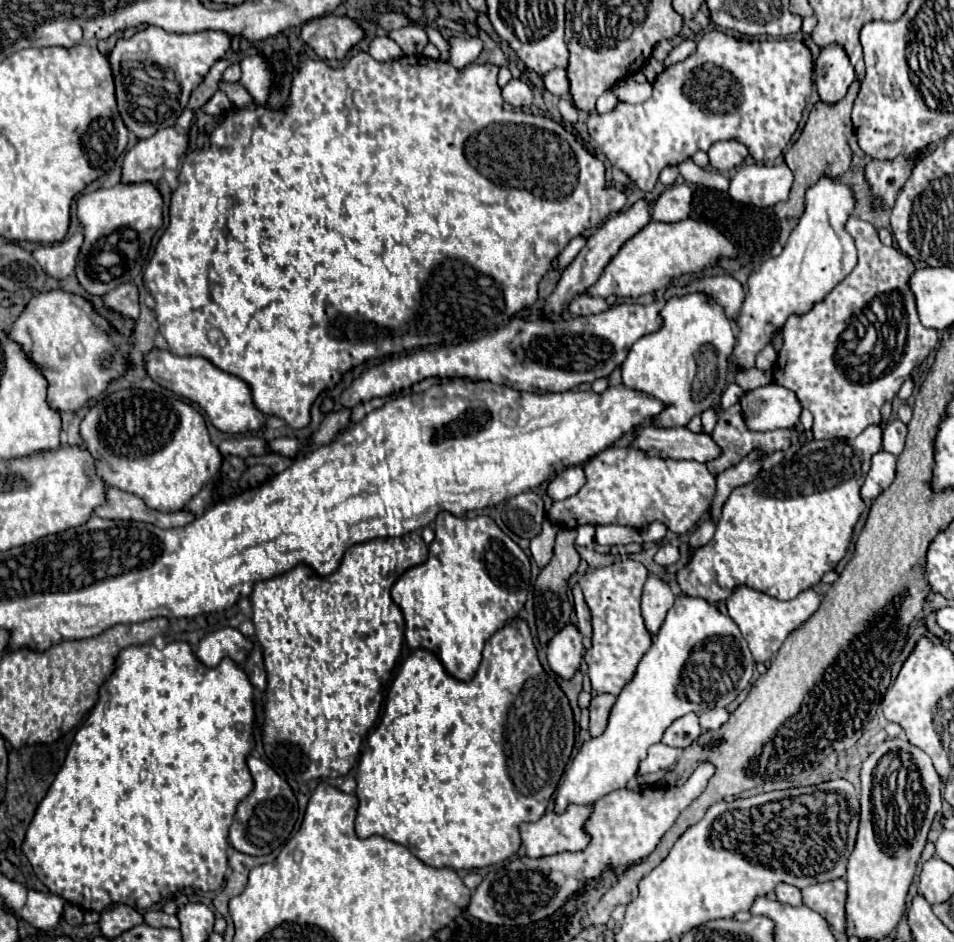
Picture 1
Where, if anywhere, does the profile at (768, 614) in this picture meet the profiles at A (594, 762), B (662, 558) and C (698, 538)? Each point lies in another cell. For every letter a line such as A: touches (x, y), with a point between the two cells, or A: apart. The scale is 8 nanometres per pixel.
A: touches (743, 638)
B: apart
C: apart

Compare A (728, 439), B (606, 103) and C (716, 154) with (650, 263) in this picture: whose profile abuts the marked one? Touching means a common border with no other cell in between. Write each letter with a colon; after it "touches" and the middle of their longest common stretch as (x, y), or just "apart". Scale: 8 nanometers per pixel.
A: apart
B: apart
C: apart

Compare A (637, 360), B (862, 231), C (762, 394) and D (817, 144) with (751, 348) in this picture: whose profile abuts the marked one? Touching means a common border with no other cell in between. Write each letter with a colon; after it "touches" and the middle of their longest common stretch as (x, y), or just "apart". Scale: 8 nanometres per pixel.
A: touches (735, 335)
B: touches (837, 283)
C: apart
D: touches (811, 186)

